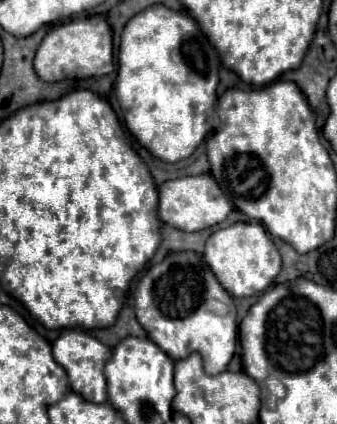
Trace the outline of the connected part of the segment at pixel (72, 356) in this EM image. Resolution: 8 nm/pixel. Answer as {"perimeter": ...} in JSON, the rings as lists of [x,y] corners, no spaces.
{"perimeter":[[[65,330],[53,342],[53,358],[57,360],[57,364],[61,364],[67,370],[71,388],[89,402],[105,402],[107,400],[103,366],[109,360],[109,356],[111,356],[111,350],[105,344],[101,344],[95,336],[89,336],[83,330]]]}

